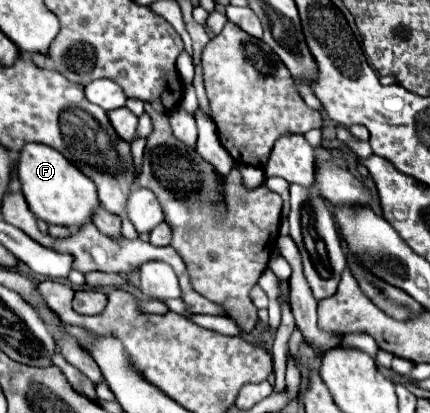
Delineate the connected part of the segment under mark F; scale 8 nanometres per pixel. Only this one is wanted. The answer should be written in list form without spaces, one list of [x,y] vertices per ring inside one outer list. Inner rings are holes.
[[[24,144],[18,154],[16,174],[20,180],[22,194],[34,216],[42,218],[46,224],[68,226],[70,230],[80,228],[92,218],[94,208],[98,206],[98,196],[94,182],[84,176],[70,160],[66,160],[58,150],[44,144]]]

